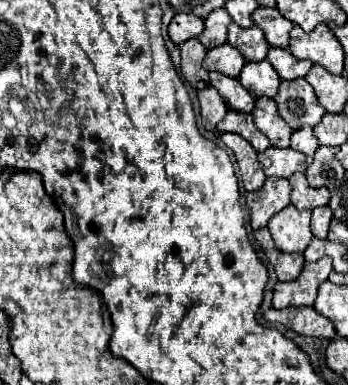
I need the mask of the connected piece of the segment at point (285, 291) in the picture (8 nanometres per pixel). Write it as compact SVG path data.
M328 256L320 258L318 262L306 262L300 276L288 284L278 282L274 286L272 306L274 308L288 308L288 306L312 306L318 294L320 282L328 278L332 272L332 260Z

